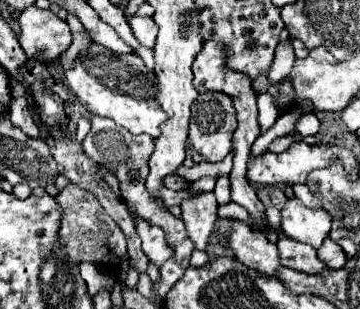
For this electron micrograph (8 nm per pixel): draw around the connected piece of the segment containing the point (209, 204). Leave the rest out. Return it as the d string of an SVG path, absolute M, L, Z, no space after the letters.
M198 192L192 198L184 200L180 208L190 240L196 244L198 250L204 250L218 218L218 202L214 198L214 192Z

